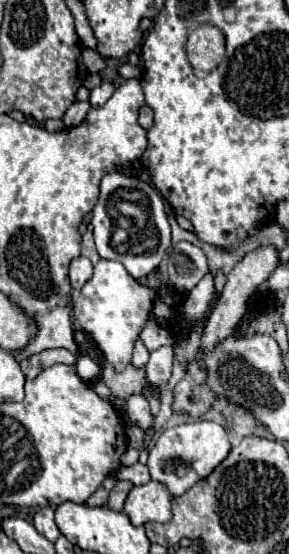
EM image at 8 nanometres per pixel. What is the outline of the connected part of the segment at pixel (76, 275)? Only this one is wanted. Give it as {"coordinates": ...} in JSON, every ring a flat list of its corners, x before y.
{"coordinates":[[77,257,71,261,69,279,71,279,71,285,75,291,79,291,83,287,83,283,91,279,91,275,93,275,93,265,87,257]]}

